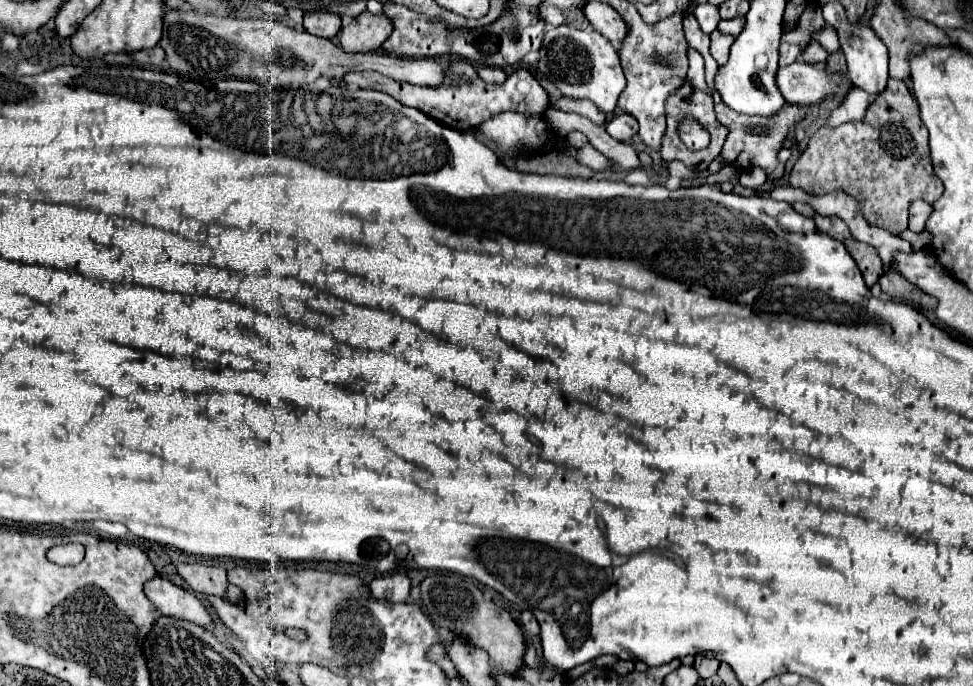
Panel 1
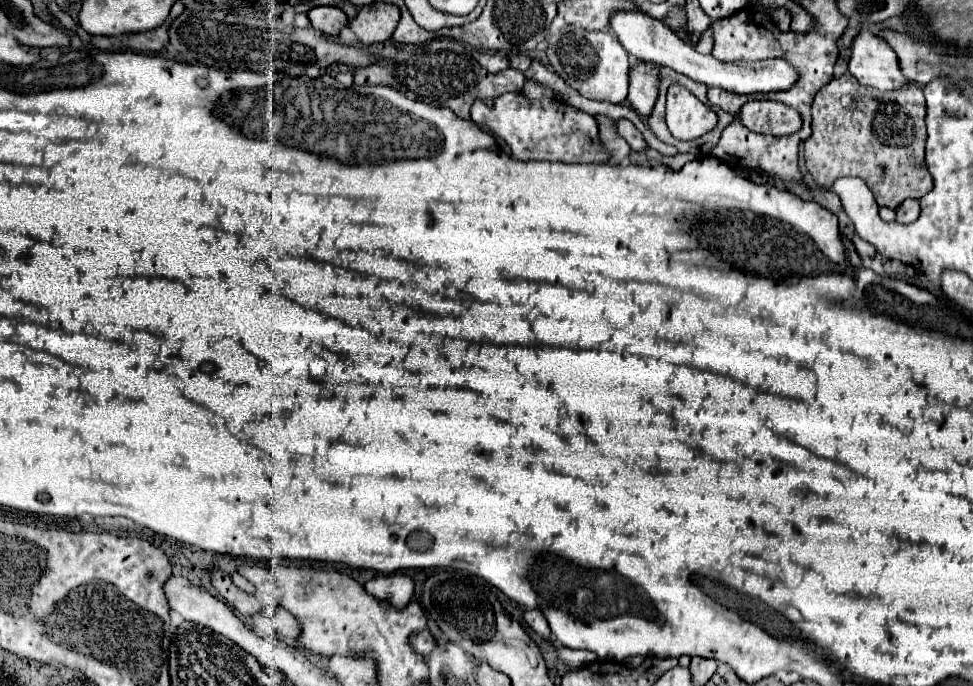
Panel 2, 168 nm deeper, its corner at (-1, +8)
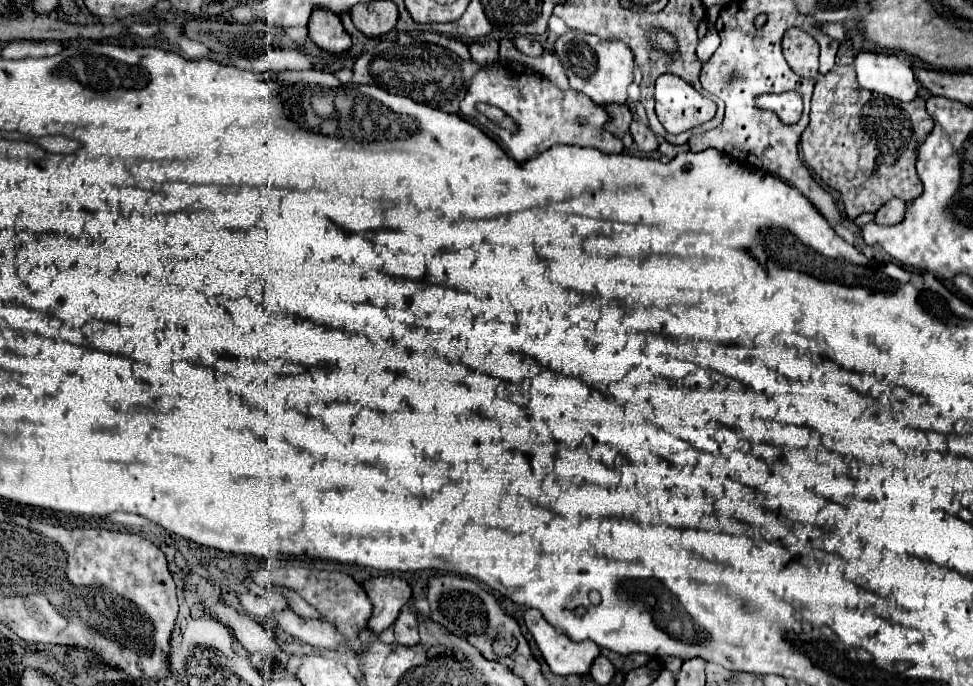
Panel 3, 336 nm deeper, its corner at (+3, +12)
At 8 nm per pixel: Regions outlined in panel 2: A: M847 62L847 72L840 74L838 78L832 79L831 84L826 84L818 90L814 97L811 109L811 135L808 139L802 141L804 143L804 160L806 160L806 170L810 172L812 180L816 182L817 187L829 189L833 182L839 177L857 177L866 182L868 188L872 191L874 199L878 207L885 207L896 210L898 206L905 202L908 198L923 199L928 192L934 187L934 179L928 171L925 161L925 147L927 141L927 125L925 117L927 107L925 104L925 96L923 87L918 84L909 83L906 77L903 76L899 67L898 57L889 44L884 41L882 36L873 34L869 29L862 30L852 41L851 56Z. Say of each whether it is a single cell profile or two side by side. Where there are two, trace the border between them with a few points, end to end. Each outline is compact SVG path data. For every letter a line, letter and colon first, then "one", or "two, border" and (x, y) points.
A: two, border (848, 70), (860, 83), (865, 86), (871, 86), (880, 92), (895, 89), (909, 83)

